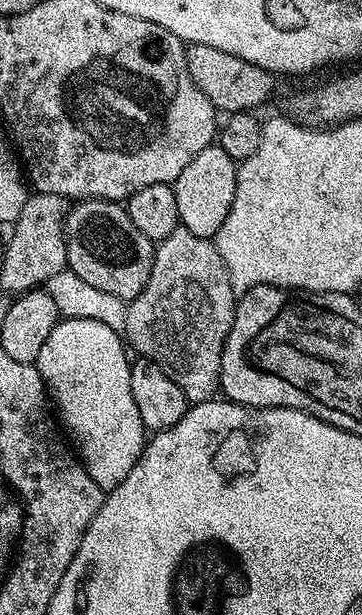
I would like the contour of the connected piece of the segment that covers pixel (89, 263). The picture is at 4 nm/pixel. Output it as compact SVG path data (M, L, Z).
M79 200L66 213L66 262L69 271L80 274L84 282L105 290L107 294L116 294L116 298L132 301L144 290L152 274L155 241L149 240L128 218L125 207L112 200Z

